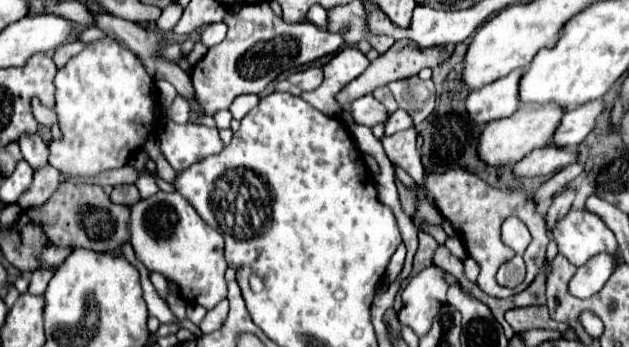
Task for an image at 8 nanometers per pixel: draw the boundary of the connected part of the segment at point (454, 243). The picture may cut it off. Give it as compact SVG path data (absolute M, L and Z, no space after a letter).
M452 236L448 242L446 242L446 248L454 254L454 256L458 256L462 262L468 258L468 254L466 254L466 248L464 248L464 244L460 242L460 238L458 236Z

